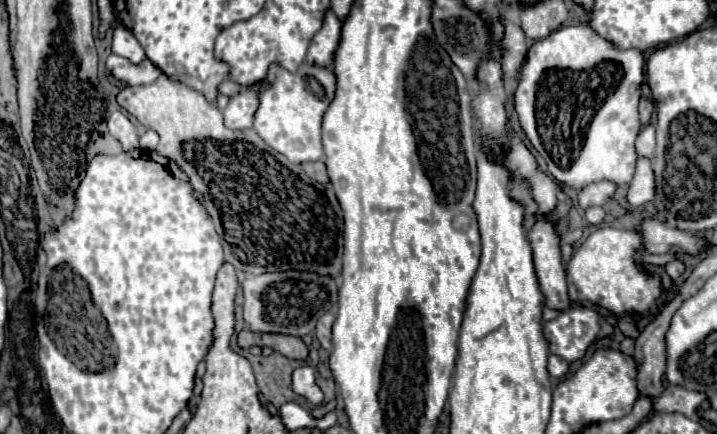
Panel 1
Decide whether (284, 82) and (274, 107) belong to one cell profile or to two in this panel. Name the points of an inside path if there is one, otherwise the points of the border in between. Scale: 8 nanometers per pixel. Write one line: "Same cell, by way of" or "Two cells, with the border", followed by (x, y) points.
Same cell, by way of (281, 95)

